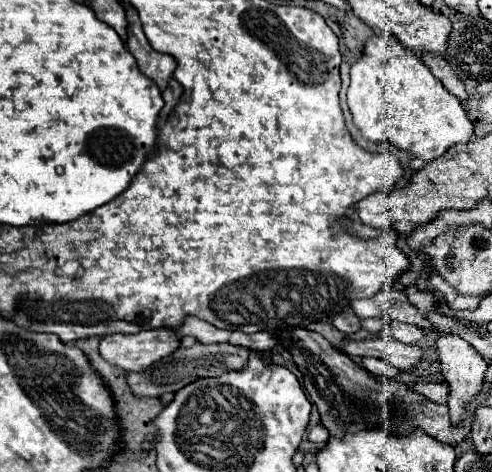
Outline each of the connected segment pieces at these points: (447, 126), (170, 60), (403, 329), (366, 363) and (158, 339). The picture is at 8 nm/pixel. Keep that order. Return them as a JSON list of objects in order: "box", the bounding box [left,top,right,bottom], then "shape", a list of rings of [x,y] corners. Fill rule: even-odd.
[{"box":[347,34,473,162],"shape":[[[379,34],[377,38],[367,40],[361,60],[351,66],[351,84],[347,90],[347,104],[353,116],[353,124],[359,128],[361,136],[369,142],[389,142],[399,150],[407,152],[413,158],[431,162],[441,156],[441,150],[447,150],[455,142],[469,142],[473,136],[473,122],[467,118],[457,96],[449,94],[447,88],[437,80],[431,70],[399,40],[391,34]]]},{"box":[127,4,177,92],"shape":[[[127,4],[127,20],[129,20],[129,42],[127,42],[127,46],[129,46],[131,54],[135,56],[139,70],[145,76],[149,76],[159,86],[161,92],[165,92],[167,86],[169,86],[169,80],[175,72],[175,64],[177,64],[175,58],[169,56],[169,54],[159,54],[151,48],[149,40],[143,34],[141,20],[139,20],[135,8],[129,6],[129,4]]]},{"box":[387,322,425,344],"shape":[[[389,322],[387,330],[393,334],[395,340],[405,342],[405,344],[415,344],[425,336],[423,330],[419,330],[419,326],[411,326],[411,324],[403,324],[403,322]]]},{"box":[363,356,399,378],"shape":[[[369,356],[369,358],[363,358],[363,368],[371,374],[377,374],[377,376],[385,376],[385,378],[395,378],[399,374],[399,370],[395,366],[391,366],[389,362],[381,360],[381,358],[375,358],[375,356]]]},{"box":[99,328,179,372],"shape":[[[169,328],[143,330],[139,334],[111,334],[99,344],[107,362],[125,372],[139,372],[179,348],[179,338]]]}]

